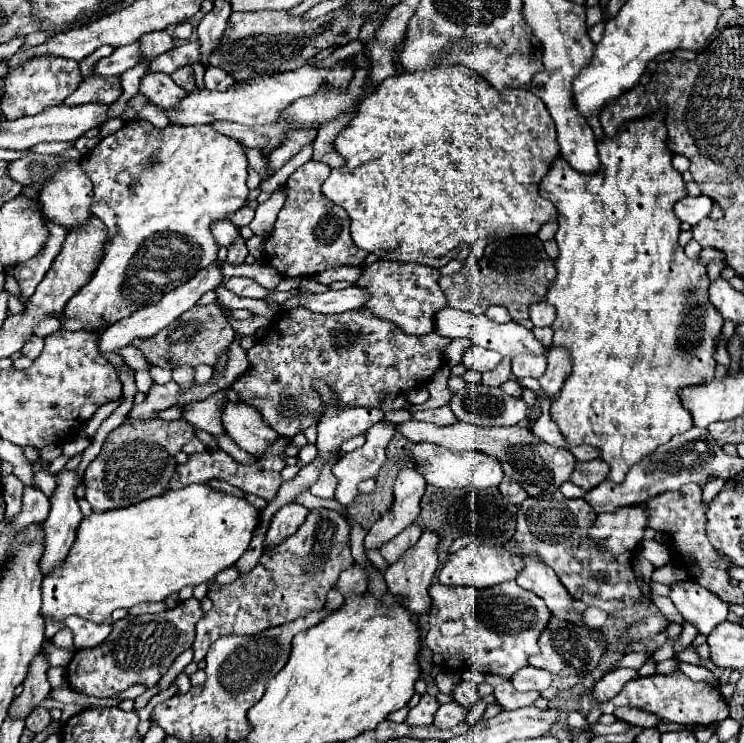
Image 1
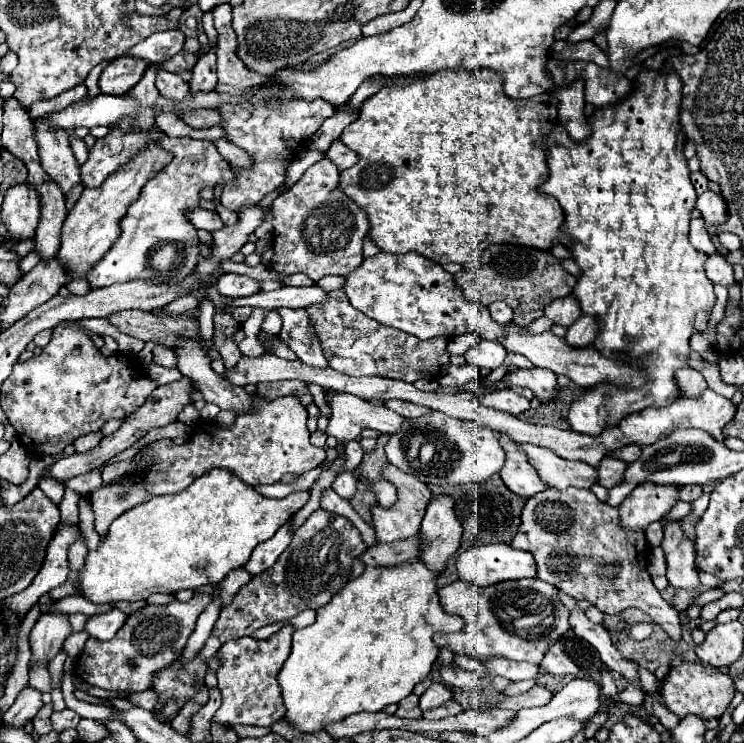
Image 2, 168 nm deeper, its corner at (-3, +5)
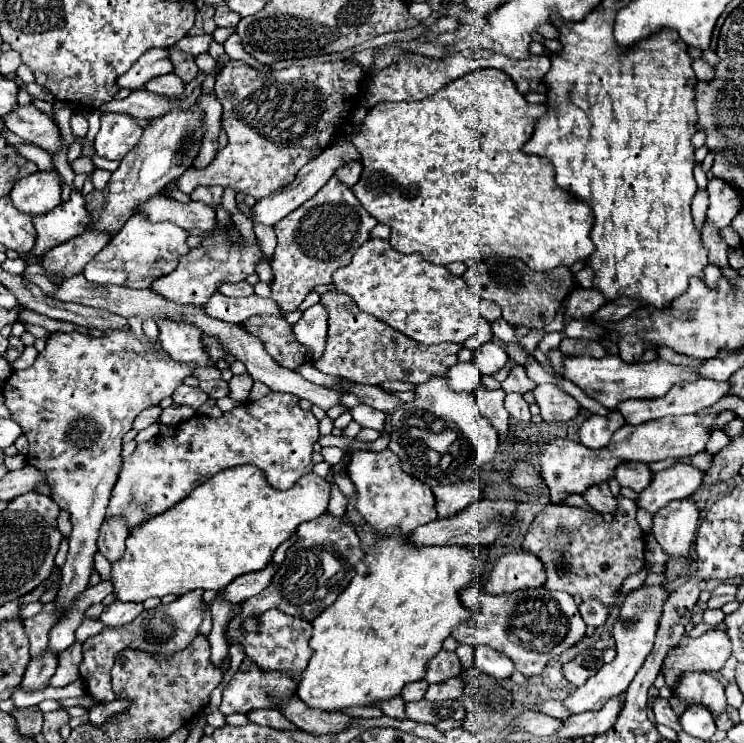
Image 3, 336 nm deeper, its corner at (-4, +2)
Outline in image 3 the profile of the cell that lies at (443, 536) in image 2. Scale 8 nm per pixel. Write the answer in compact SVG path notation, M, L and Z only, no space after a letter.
M464 480L460 484L446 484L446 486L434 486L432 492L436 496L436 512L438 518L448 518L460 514L466 506L470 506L482 490L480 482Z

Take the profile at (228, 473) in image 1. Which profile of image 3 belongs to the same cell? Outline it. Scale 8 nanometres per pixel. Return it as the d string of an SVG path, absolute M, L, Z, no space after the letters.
M270 392L264 398L256 402L248 402L246 406L236 406L230 412L224 412L220 418L208 418L202 414L194 414L190 420L180 422L170 438L164 438L162 434L154 436L148 442L142 442L136 446L136 450L122 460L122 470L118 474L116 486L112 488L112 498L106 510L106 516L124 516L128 520L128 526L138 526L144 520L168 510L182 498L190 494L198 484L208 480L220 470L252 464L260 468L266 474L268 484L272 484L276 490L288 490L292 488L302 476L312 472L312 452L314 442L318 440L318 420L312 412L306 412L300 408L300 398L284 392Z

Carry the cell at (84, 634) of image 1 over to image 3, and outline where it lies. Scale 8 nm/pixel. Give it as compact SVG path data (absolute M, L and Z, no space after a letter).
M116 600L114 604L110 604L110 606L104 608L104 612L100 614L98 620L104 624L104 628L120 628L120 626L130 624L142 610L144 610L142 604Z

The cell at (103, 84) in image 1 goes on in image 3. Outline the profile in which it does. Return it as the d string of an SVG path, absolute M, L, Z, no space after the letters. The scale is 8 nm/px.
M164 48L148 50L140 60L132 64L124 76L118 76L118 88L128 88L128 90L140 90L144 84L156 76L172 72L172 62L170 62L170 52Z

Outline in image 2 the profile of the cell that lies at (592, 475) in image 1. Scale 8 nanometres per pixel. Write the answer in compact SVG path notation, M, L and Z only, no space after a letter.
M605 457L597 469L599 473L599 485L611 489L615 485L619 485L625 477L625 469L627 469L629 463L625 463L623 459L617 459L617 457Z

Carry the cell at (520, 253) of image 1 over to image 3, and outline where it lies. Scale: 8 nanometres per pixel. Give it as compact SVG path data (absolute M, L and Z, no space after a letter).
M488 258L466 270L462 276L468 282L470 290L486 300L494 300L502 308L502 318L514 326L526 328L544 328L556 316L556 310L562 306L564 298L574 286L574 276L570 268L560 266L548 272L532 272L522 260L512 258Z

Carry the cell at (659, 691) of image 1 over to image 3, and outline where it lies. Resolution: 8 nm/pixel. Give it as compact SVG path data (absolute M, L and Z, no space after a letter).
M706 672L682 674L674 688L674 696L678 700L686 702L686 706L700 704L700 706L708 708L710 712L714 712L714 716L720 716L728 708L724 684Z

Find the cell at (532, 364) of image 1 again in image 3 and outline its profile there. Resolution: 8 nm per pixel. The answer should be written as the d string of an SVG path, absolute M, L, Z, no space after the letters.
M538 384L532 390L532 394L536 398L536 404L540 406L542 418L548 422L550 420L556 420L556 422L570 420L576 416L580 408L580 404L556 384Z

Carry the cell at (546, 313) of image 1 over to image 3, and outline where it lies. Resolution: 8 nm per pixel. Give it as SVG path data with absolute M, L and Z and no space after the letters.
M576 288L570 292L566 304L564 304L564 316L570 318L590 318L602 304L604 296L598 290L586 290L586 288Z

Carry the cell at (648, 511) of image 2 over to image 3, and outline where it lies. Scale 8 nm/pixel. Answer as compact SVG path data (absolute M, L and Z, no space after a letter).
M674 464L662 472L656 472L650 486L638 494L638 506L650 514L656 514L672 500L690 498L700 486L702 472L688 464Z

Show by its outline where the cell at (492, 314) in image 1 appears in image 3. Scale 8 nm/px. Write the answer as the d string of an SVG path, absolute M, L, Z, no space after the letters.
M480 300L480 314L482 314L484 320L488 320L488 322L494 322L494 320L502 318L500 306L498 306L496 302L492 302L492 300Z

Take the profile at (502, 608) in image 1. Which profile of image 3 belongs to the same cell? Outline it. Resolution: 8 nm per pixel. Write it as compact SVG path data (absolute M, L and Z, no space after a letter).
M478 586L460 590L462 604L472 612L470 624L462 624L452 630L452 638L468 646L490 646L506 654L518 672L526 678L542 674L546 664L560 656L564 650L582 640L586 624L578 612L574 598L566 592L554 592L544 586L528 588L512 594L492 596Z

